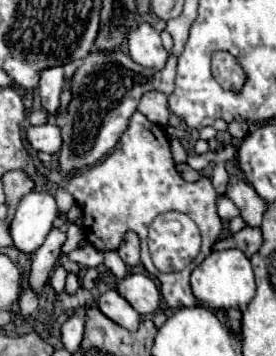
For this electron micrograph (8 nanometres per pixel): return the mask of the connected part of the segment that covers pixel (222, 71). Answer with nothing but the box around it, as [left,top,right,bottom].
[211,53,245,89]

